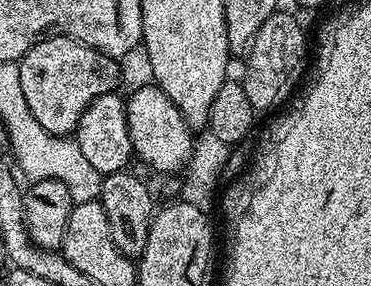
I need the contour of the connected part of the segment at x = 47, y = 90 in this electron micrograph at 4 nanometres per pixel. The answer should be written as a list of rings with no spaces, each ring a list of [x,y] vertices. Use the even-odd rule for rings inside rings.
[[[46,36],[17,62],[20,87],[31,115],[49,133],[69,136],[74,133],[83,112],[96,98],[112,94],[121,78],[118,59],[68,36]]]

